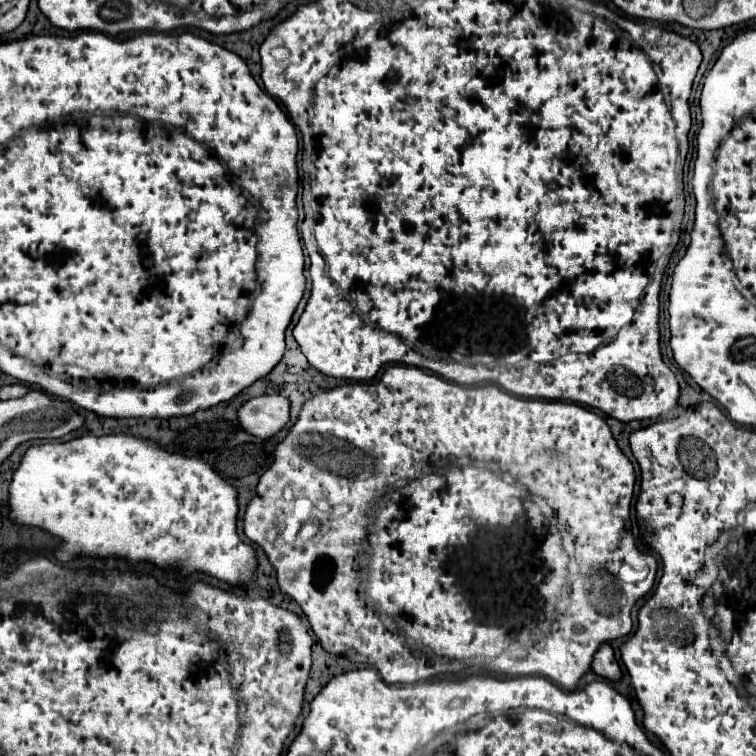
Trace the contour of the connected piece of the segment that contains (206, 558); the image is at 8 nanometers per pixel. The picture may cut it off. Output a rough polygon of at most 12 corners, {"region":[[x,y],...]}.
{"region":[[125,434],[31,446],[11,520],[57,558],[239,584],[237,490]]}

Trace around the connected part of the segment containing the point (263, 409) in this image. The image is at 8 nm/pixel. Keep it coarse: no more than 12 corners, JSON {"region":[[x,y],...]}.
{"region":[[251,398],[237,410],[247,434],[271,438],[289,420],[289,400]]}

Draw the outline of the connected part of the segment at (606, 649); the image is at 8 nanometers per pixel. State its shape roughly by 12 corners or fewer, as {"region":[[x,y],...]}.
{"region":[[603,644],[591,670],[605,680],[617,682],[621,668],[613,648]]}

